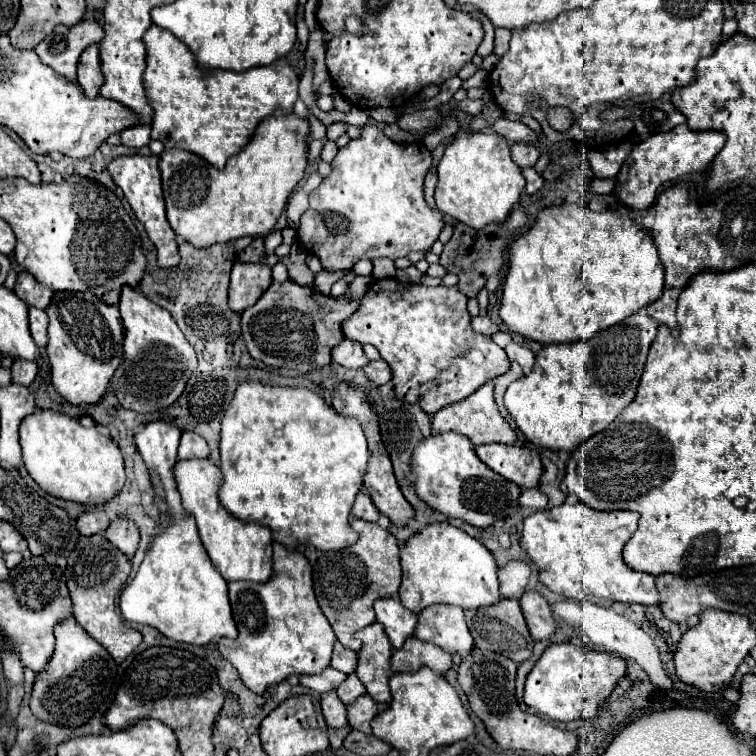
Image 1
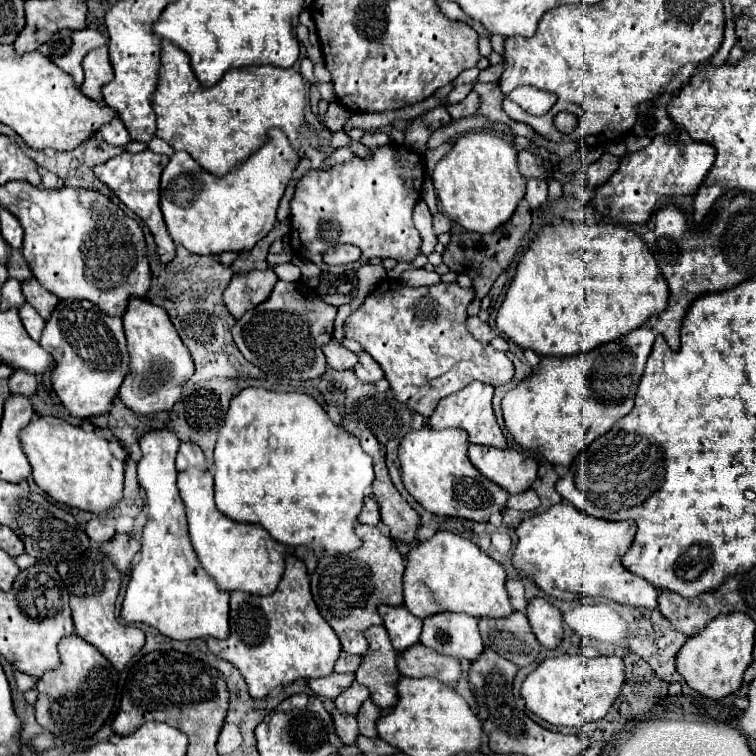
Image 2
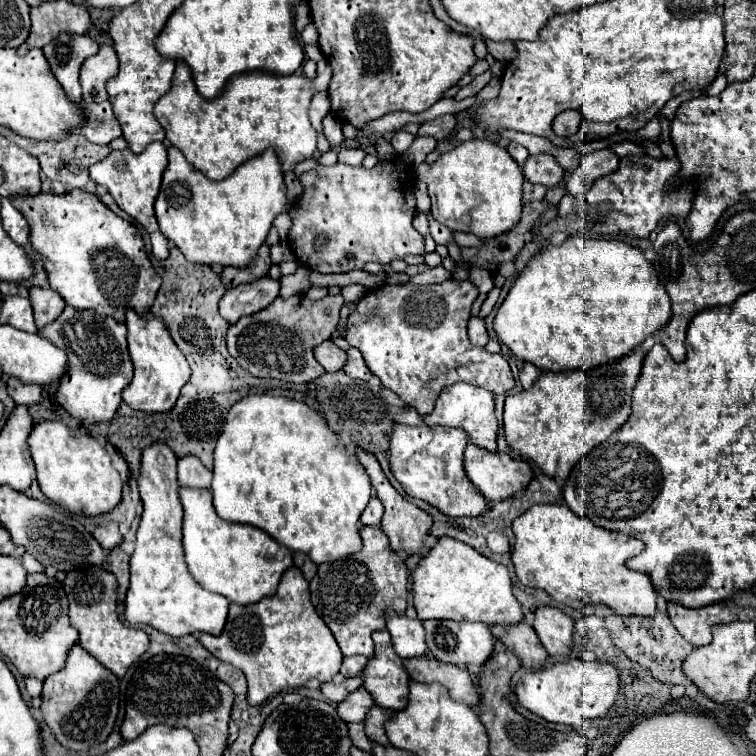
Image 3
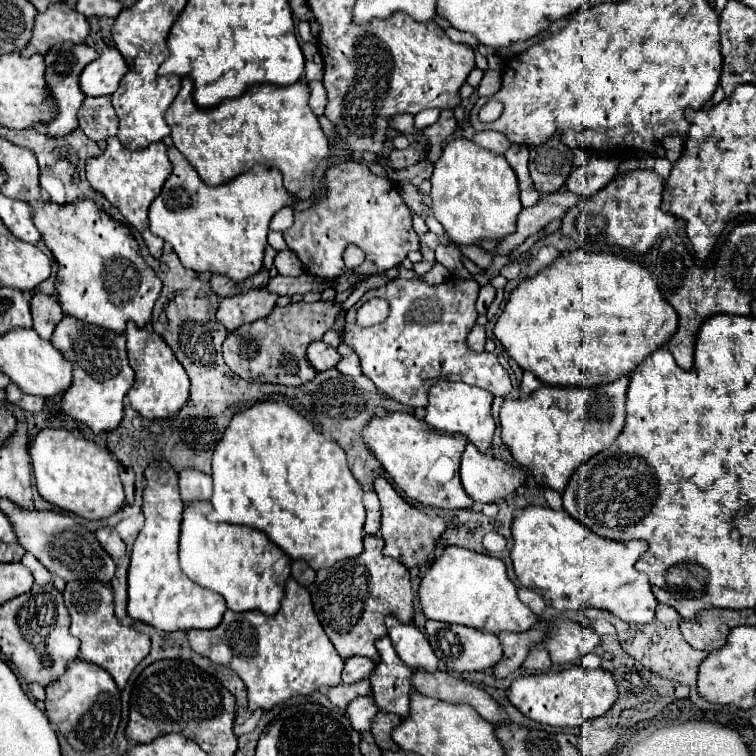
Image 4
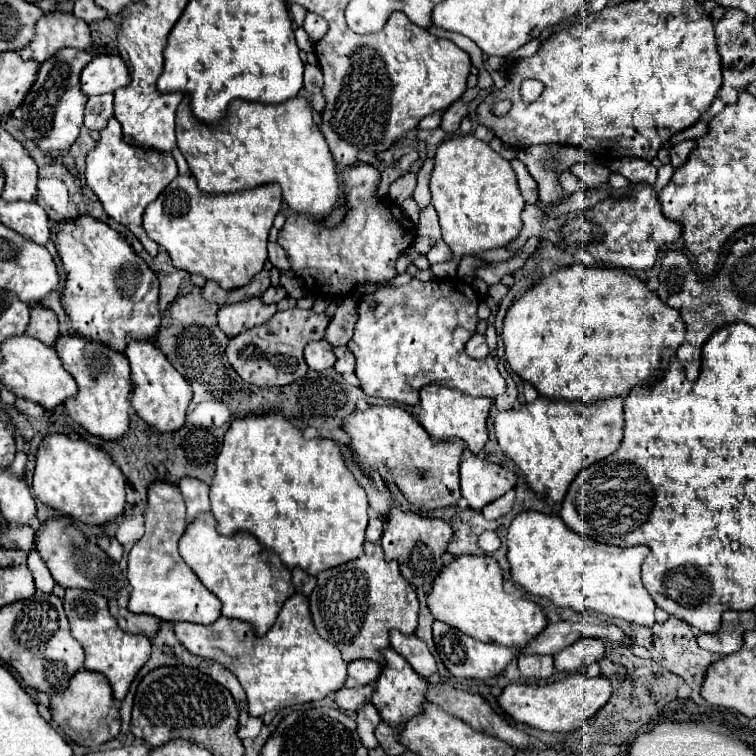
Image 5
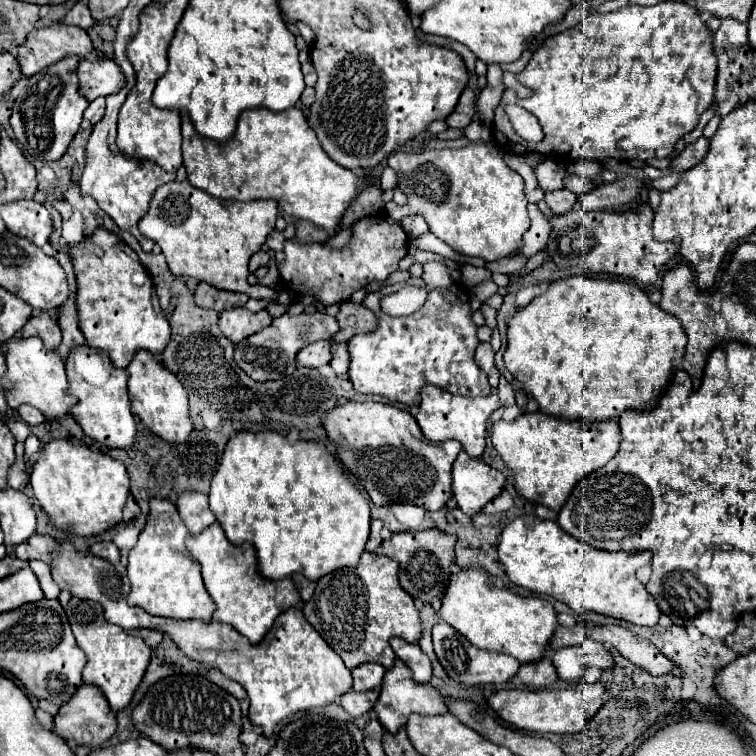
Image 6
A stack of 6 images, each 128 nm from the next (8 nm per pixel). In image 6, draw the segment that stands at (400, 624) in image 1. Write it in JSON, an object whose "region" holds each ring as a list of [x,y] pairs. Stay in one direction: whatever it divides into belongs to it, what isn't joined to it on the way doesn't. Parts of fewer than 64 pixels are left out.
{"region":[[[392,638],[390,646],[396,652],[396,656],[400,660],[404,660],[408,664],[408,668],[412,668],[416,682],[420,682],[420,684],[430,682],[430,678],[432,678],[432,664],[430,664],[430,658],[420,650],[418,644],[404,642],[402,638]]]}

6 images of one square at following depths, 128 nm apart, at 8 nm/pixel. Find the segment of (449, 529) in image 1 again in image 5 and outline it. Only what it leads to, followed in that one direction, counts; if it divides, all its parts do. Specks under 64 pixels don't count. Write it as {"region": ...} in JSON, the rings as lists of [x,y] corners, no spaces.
{"region":[[[454,556],[432,582],[428,608],[436,620],[442,620],[452,628],[458,628],[476,640],[496,642],[508,648],[522,648],[548,624],[544,610],[536,602],[504,592],[502,570],[492,556]]]}

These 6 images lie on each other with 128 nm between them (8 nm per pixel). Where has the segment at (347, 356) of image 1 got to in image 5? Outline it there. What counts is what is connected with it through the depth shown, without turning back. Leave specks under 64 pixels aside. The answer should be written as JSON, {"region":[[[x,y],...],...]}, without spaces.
{"region":[[[326,340],[308,342],[304,348],[304,358],[312,370],[326,370],[336,362],[332,346]]]}

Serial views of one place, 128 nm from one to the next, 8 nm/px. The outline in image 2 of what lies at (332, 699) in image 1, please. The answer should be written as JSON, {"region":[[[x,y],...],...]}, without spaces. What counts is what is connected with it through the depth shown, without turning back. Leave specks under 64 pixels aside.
{"region":[[[332,708],[330,712],[332,712],[334,724],[336,724],[336,734],[340,734],[340,740],[344,744],[354,744],[356,736],[360,734],[356,718],[348,716],[348,714],[342,714],[342,712],[336,712],[336,708]]]}

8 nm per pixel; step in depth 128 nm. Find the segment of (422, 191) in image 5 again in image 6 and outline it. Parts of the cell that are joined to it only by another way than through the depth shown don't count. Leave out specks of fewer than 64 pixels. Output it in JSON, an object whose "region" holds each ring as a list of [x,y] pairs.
{"region":[[[418,215],[406,216],[400,223],[410,238],[418,238],[429,231],[425,220]]]}

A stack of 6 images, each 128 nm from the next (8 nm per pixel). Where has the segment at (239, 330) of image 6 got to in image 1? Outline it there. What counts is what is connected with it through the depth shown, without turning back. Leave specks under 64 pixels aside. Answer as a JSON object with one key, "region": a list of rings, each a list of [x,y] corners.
{"region":[[[236,260],[232,268],[232,280],[230,280],[230,292],[228,292],[230,308],[240,314],[248,306],[254,306],[256,300],[262,296],[262,292],[268,290],[270,282],[272,282],[270,266],[244,264]]]}

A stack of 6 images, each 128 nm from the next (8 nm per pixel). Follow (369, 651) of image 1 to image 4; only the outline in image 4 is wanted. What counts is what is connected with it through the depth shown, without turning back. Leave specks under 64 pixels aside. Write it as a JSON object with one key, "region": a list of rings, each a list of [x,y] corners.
{"region":[[[388,636],[376,640],[376,650],[380,654],[380,662],[370,676],[374,702],[380,712],[394,712],[406,718],[410,710],[412,668],[398,658]]]}

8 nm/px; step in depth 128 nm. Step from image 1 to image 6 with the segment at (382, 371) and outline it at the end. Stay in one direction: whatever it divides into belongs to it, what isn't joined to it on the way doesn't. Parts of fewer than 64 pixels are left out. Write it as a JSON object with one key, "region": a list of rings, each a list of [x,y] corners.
{"region":[[[338,342],[332,344],[332,362],[330,362],[330,366],[334,368],[336,374],[346,374],[348,372],[350,356],[348,356],[346,344],[338,344]]]}

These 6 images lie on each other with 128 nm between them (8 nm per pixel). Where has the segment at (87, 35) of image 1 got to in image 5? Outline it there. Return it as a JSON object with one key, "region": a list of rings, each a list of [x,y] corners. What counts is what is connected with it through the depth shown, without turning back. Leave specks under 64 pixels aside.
{"region":[[[62,48],[40,66],[38,78],[22,104],[22,112],[26,112],[22,124],[24,124],[24,136],[34,140],[44,152],[68,150],[78,138],[80,126],[84,122],[82,112],[88,100],[80,90],[80,72],[90,60],[92,54],[86,50]]]}

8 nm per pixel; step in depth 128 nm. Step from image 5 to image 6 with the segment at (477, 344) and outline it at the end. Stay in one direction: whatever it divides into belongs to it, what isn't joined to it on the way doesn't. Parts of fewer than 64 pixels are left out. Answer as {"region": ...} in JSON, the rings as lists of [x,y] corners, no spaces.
{"region":[[[480,342],[476,346],[476,352],[474,352],[474,360],[476,364],[484,370],[484,372],[490,372],[494,368],[494,350],[488,342]]]}

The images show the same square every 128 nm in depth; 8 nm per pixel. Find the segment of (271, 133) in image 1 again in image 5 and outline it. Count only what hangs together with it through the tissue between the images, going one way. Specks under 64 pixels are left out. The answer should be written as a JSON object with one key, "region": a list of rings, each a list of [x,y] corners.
{"region":[[[186,172],[176,176],[168,190],[146,208],[146,234],[170,254],[176,268],[202,274],[232,290],[246,286],[268,258],[268,230],[282,206],[280,186],[262,184],[248,192],[206,194],[196,186],[196,178]]]}

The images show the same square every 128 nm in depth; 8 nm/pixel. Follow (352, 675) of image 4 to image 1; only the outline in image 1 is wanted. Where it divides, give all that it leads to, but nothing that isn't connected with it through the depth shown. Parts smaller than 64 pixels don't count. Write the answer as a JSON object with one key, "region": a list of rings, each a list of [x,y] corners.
{"region":[[[336,642],[330,666],[344,672],[344,674],[352,674],[356,670],[356,664],[358,664],[358,654],[354,650],[344,648],[340,642]]]}

